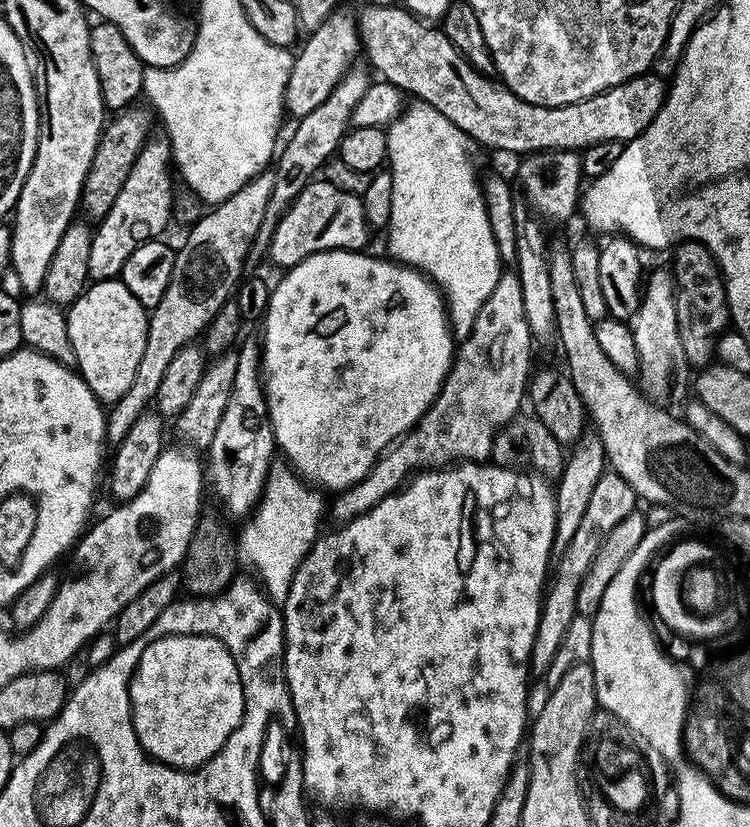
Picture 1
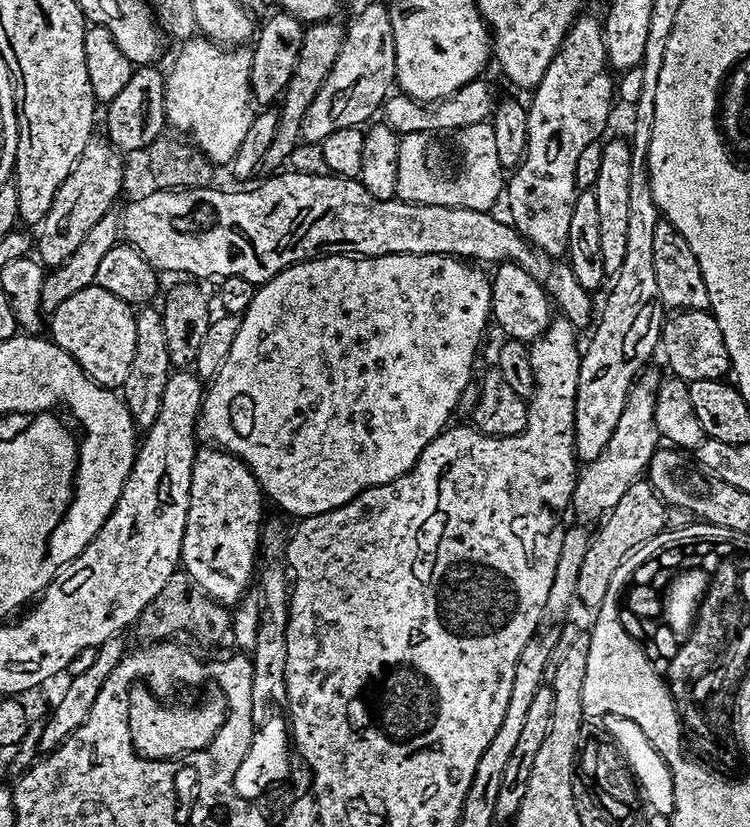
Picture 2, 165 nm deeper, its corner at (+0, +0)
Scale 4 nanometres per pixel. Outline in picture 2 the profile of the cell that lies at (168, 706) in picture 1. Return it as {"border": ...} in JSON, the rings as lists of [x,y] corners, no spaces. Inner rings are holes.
{"border":[[[134,684],[128,692],[131,742],[143,759],[177,759],[203,751],[211,745],[225,722],[227,704],[219,690],[212,690],[201,704],[192,704],[189,708],[180,706],[177,710],[168,710],[163,704],[145,685]]]}

